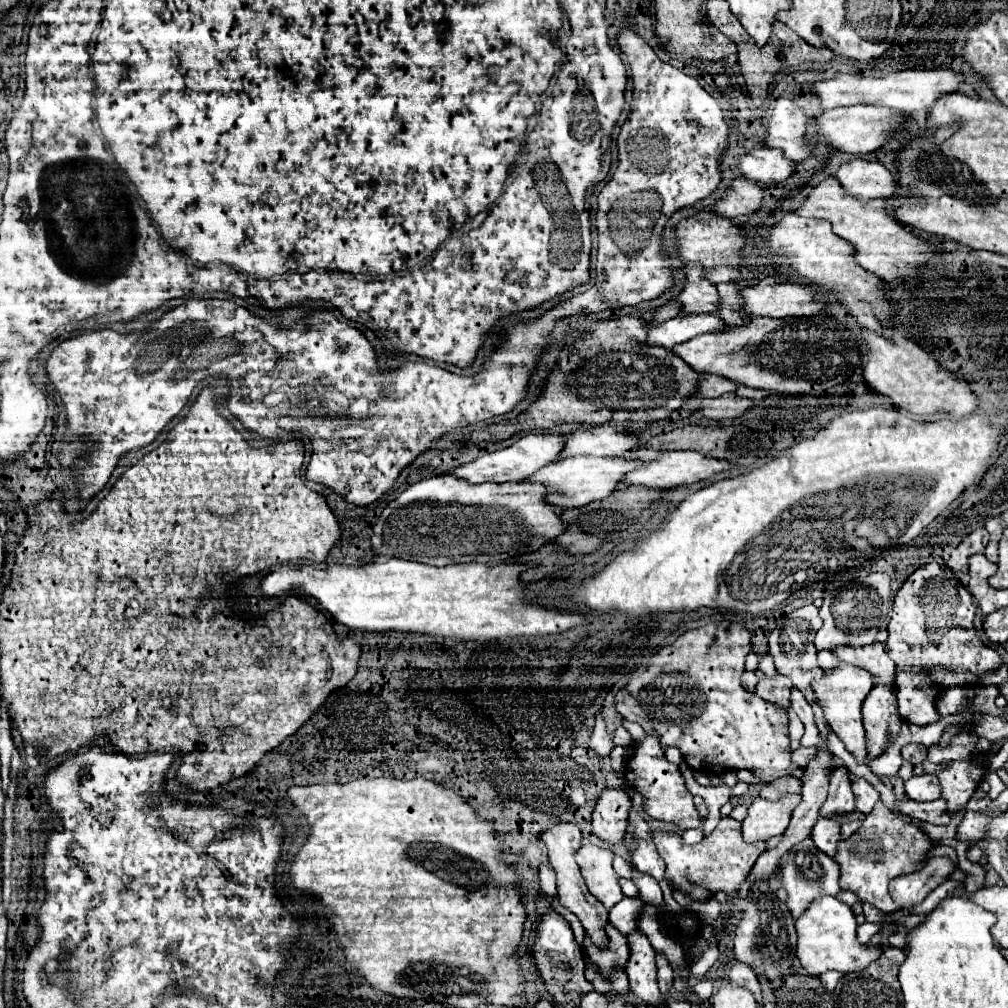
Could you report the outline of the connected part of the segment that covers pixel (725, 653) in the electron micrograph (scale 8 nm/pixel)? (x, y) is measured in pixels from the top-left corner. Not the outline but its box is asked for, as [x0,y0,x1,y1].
[616,622,802,782]

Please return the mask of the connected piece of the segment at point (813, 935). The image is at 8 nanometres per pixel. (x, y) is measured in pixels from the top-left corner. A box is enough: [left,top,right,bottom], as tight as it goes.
[796,896,880,974]

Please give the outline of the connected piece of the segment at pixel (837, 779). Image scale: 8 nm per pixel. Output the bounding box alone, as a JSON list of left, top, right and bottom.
[820,766,854,818]

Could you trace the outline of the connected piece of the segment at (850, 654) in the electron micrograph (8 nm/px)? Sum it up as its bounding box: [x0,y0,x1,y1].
[830,644,894,684]

